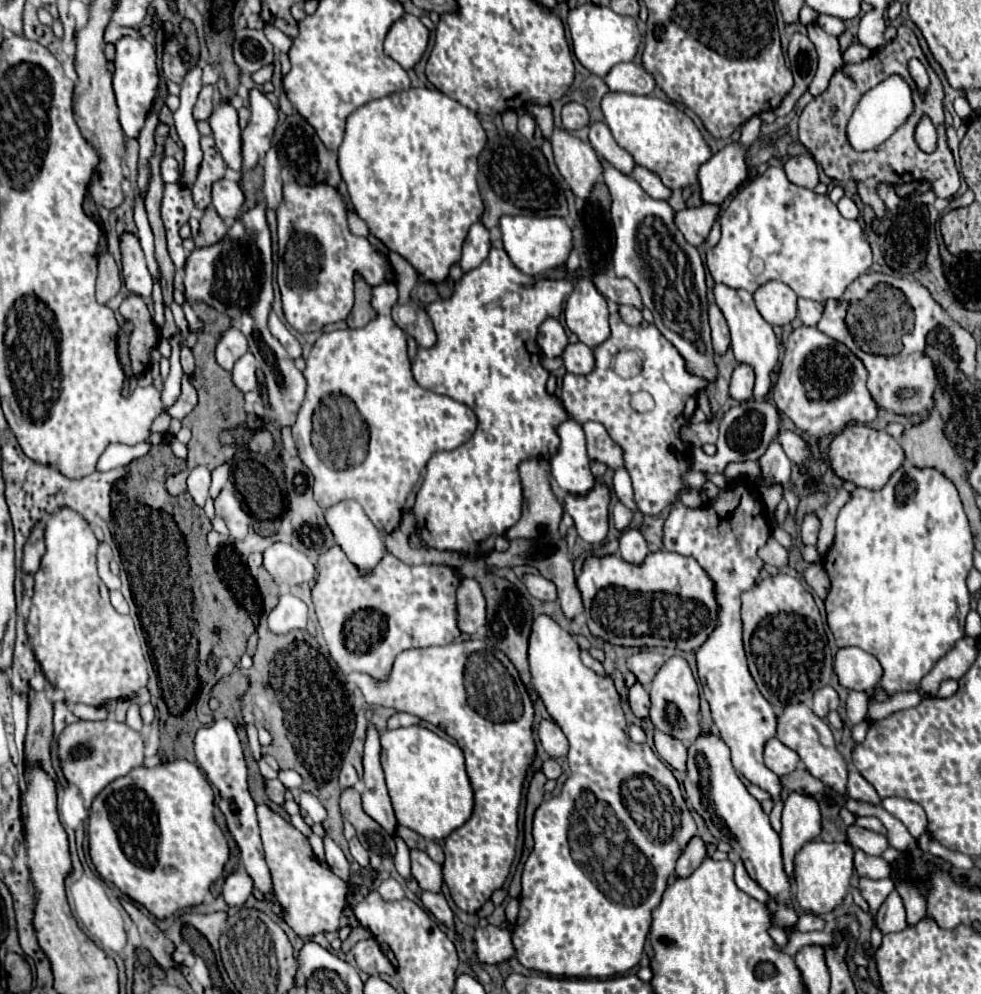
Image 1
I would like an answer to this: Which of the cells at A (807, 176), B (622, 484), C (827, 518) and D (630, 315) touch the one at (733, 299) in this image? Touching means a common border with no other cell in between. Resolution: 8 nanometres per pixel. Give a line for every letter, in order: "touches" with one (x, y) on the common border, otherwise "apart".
A: apart
B: apart
C: apart
D: apart

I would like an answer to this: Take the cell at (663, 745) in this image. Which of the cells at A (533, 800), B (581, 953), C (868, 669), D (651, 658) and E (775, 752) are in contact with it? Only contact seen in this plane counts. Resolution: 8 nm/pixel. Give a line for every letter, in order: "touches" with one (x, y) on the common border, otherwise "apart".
A: apart
B: touches (662, 760)
C: apart
D: apart
E: apart

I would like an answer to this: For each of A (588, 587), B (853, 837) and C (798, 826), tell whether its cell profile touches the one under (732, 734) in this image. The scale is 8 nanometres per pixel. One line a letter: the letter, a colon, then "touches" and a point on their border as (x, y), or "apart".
A: touches (711, 583)
B: apart
C: touches (780, 817)

